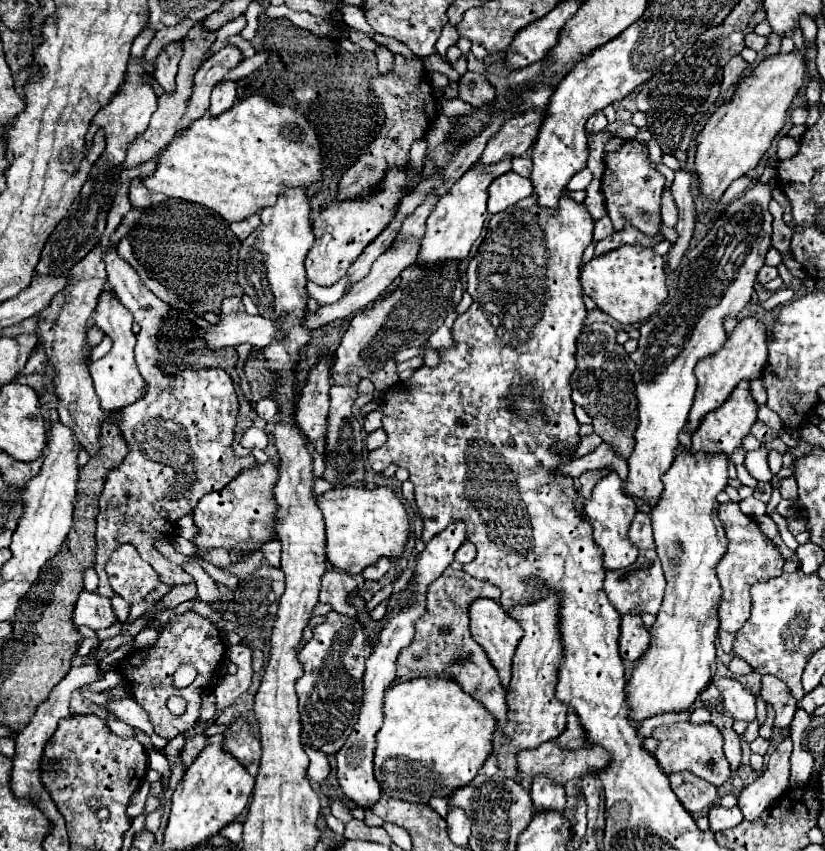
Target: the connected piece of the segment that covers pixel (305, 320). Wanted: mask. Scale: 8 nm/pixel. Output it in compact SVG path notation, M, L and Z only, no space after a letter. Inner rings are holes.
M410 240L410 242L398 242L398 244L396 244L396 250L384 252L384 254L372 264L372 270L368 272L368 276L366 276L364 280L352 284L350 290L348 290L338 302L318 306L316 312L306 312L306 314L302 316L302 326L304 326L306 330L314 330L314 328L320 328L320 326L324 326L324 324L328 324L328 322L334 322L334 320L338 320L338 318L348 318L348 316L354 316L356 312L362 312L362 310L370 308L370 306L384 294L384 290L400 276L400 272L402 272L404 268L408 268L408 266L414 264L416 254L418 254L418 248L420 248L420 244L414 242L414 240Z

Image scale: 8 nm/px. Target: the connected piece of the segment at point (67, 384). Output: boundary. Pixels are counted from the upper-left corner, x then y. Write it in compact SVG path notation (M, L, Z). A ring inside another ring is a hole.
M94 248L90 254L84 256L84 260L80 260L72 268L68 286L52 298L48 308L40 312L40 324L38 324L38 334L50 358L50 364L58 370L54 386L59 398L57 404L59 420L64 426L72 428L76 440L90 452L90 456L100 448L98 432L100 432L100 422L104 420L104 412L100 408L100 400L96 396L92 376L88 370L90 358L88 358L88 336L86 336L86 326L98 304L98 296L106 286L102 252L104 248Z

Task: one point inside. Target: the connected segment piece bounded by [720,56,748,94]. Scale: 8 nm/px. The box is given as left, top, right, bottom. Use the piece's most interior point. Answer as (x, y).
(735, 68)

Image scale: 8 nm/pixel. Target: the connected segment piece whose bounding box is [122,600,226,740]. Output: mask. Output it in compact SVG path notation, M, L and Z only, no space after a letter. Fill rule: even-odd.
M158 600L144 612L144 616L152 618L148 622L148 628L158 630L158 640L150 648L140 648L128 656L128 666L122 670L122 676L128 678L128 694L142 706L148 716L150 724L154 726L154 732L162 738L172 740L174 736L194 728L198 724L200 708L202 708L202 696L208 692L214 684L218 674L218 666L222 666L224 656L226 656L226 644L220 638L220 630L214 626L210 618L200 616L194 610L188 610L184 614L176 614L174 608L162 608ZM192 664L196 668L196 680L186 686L186 688L176 688L174 686L174 674L180 666ZM170 696L182 696L186 698L186 712L180 716L174 716L168 708L166 702Z

